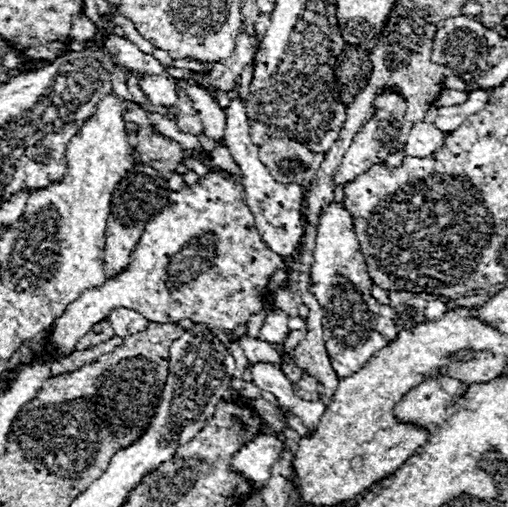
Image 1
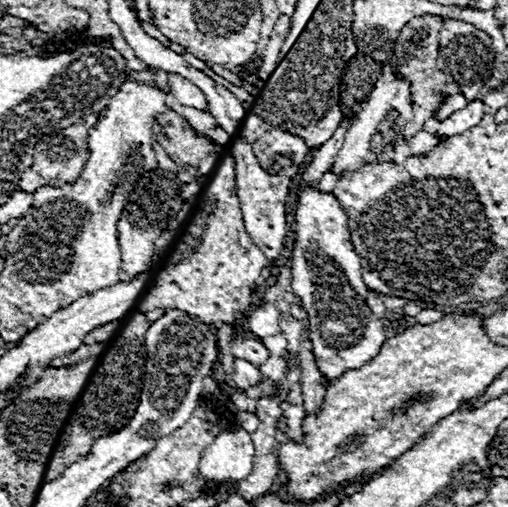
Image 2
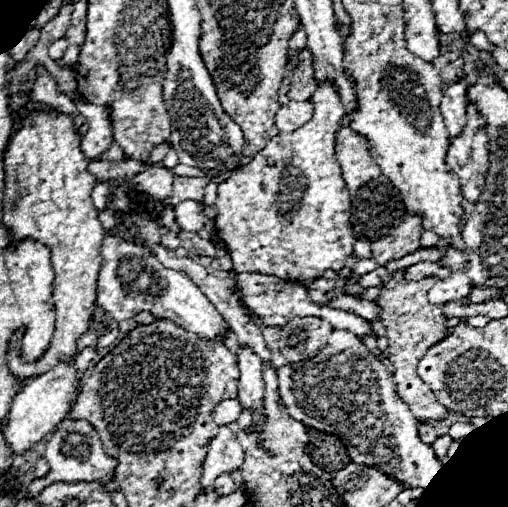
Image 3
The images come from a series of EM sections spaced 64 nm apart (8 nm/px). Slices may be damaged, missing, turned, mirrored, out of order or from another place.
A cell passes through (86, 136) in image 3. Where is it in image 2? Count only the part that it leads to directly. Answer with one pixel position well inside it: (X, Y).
(229, 459)

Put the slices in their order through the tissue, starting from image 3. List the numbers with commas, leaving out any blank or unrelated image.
3, 1, 2

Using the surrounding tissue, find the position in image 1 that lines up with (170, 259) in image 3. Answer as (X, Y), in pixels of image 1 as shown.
(315, 312)

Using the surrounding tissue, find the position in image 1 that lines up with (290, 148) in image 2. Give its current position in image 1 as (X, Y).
(298, 153)

